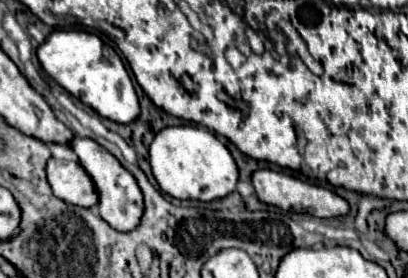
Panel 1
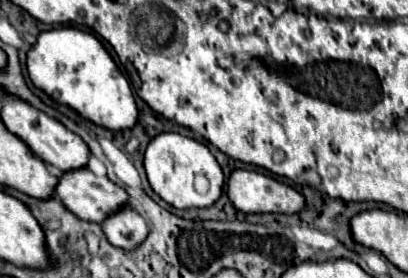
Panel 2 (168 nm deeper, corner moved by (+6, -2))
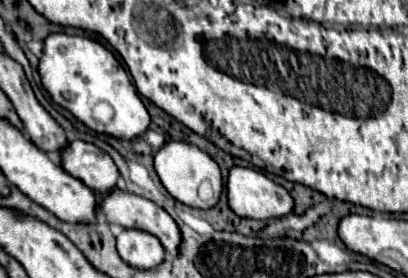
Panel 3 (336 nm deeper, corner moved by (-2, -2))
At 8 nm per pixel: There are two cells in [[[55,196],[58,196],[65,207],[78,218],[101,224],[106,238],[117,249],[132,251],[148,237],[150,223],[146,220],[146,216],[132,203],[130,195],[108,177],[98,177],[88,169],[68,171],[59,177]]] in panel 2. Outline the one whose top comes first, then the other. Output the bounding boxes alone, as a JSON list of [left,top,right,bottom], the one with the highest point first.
[[55,169,132,224],[101,203,150,251]]

